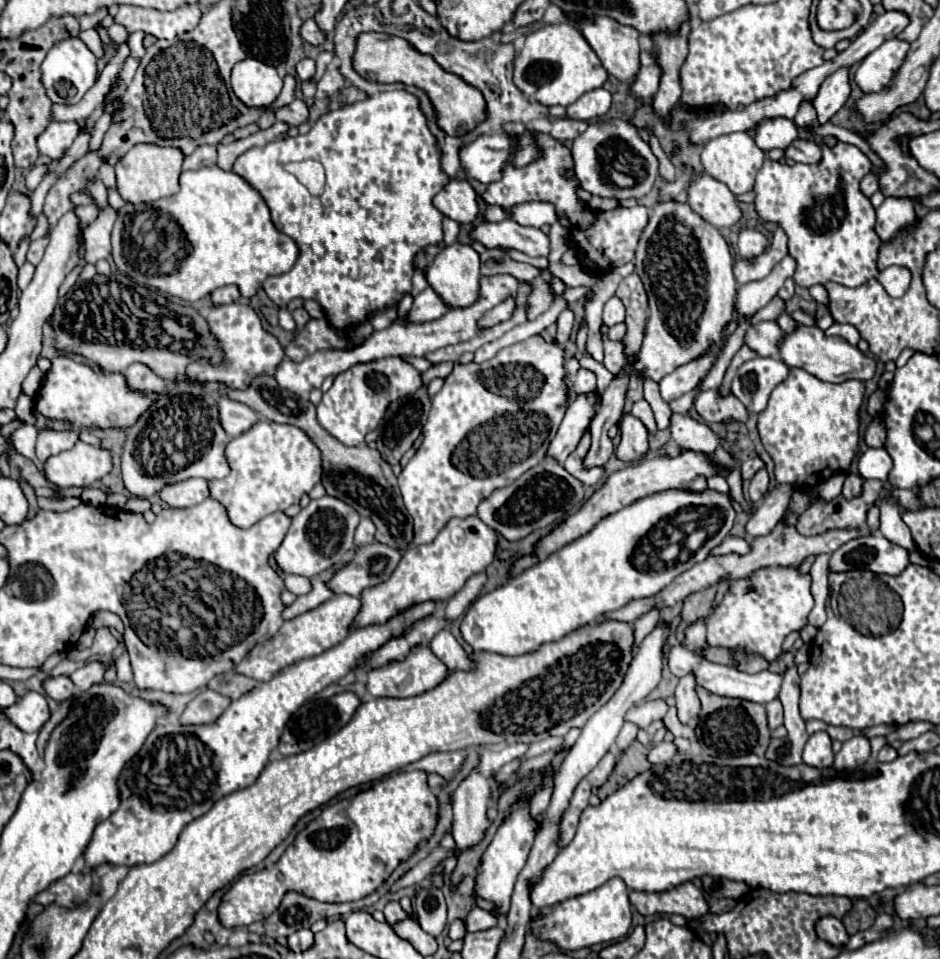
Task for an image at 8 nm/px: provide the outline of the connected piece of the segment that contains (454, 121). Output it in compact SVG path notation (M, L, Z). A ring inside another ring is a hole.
M362 33L358 37L358 45L354 53L354 69L370 81L404 83L404 85L414 85L414 87L424 89L438 111L438 125L448 135L462 137L486 119L486 99L480 93L480 89L468 85L462 77L444 71L434 61L432 55L424 55L416 51L402 37L394 37L386 33Z

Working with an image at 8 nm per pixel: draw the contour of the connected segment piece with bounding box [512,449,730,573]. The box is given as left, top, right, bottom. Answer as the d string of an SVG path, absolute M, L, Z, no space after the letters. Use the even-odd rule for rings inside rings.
M682 449L680 455L676 457L670 457L670 455L656 455L656 457L644 457L642 461L634 463L634 465L628 465L616 473L612 473L606 483L594 491L594 495L584 503L584 507L566 517L548 537L544 537L538 545L536 545L536 553L534 555L528 555L528 557L522 557L520 561L514 563L512 567L512 573L520 573L522 569L528 569L530 565L534 565L536 561L540 561L542 557L546 557L548 553L560 549L562 545L568 545L570 541L586 535L598 521L602 521L604 517L632 505L634 501L642 499L642 497L648 497L648 495L654 495L654 493L662 493L662 491L668 491L668 489L680 489L680 491L692 491L692 493L700 493L700 491L706 491L708 485L706 485L706 479L712 477L712 475L722 475L722 477L728 477L730 469L722 465L722 461L714 455L714 453L698 453L698 451L690 451L690 449Z

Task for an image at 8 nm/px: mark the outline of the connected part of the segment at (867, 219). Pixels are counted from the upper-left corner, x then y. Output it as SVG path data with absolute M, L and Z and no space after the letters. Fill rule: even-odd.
M816 137L814 141L822 149L822 159L814 165L794 163L794 167L788 167L782 163L770 161L770 159L764 161L762 169L756 175L756 183L754 183L754 193L756 193L754 207L756 207L758 217L764 223L774 223L774 225L784 229L784 233L788 237L788 255L796 261L796 271L792 277L796 281L796 285L812 287L816 283L824 285L828 281L834 281L834 283L840 283L844 287L860 287L878 275L876 257L878 257L878 247L880 247L880 237L874 231L874 223L876 223L874 207L872 207L870 199L860 191L860 179L872 171L872 163L854 145L836 141L836 145L830 147L822 141L822 137ZM828 199L832 199L832 209L842 207L842 213L836 215L840 225L838 225L838 229L830 229L826 233L816 233L804 223L804 211L810 209L814 205L814 201L828 201Z

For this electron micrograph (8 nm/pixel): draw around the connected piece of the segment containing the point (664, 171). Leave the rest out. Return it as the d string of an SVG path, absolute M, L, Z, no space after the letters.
M648 131L648 133L650 135L649 139L650 148L652 149L652 152L654 153L654 155L656 155L660 163L659 166L660 176L664 181L672 182L675 179L674 165L672 164L670 158L664 153L664 151L660 147L660 144L656 136L650 131Z

